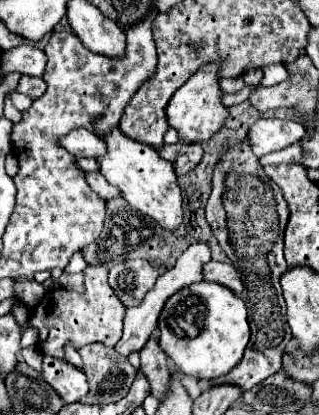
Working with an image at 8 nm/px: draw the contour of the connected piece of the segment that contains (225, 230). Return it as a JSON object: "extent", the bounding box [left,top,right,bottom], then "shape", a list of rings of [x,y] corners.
{"extent":[205,143,291,391],"shape":[[[239,143],[235,149],[223,153],[221,163],[215,167],[213,191],[205,213],[221,249],[229,259],[233,259],[233,265],[243,275],[241,299],[247,303],[251,327],[251,341],[239,365],[233,367],[231,373],[209,381],[209,385],[237,383],[243,391],[247,391],[281,369],[285,345],[291,341],[291,329],[285,317],[283,289],[279,285],[283,271],[289,269],[283,257],[283,231],[289,219],[289,209],[281,189],[271,179],[267,179],[251,147],[247,143]]]}

